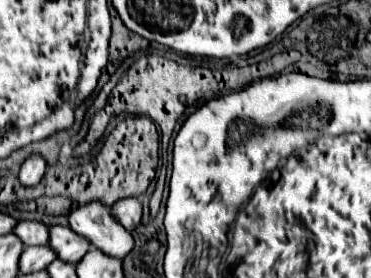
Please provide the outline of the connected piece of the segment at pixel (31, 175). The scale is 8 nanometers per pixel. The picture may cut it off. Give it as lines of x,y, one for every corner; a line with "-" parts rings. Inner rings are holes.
33,154
23,162
23,166
19,170
19,180
23,186
37,186
41,182
45,170
47,170
45,158
41,154

